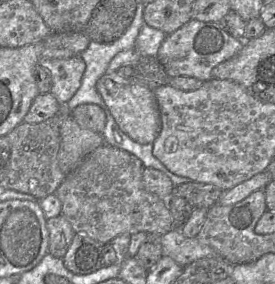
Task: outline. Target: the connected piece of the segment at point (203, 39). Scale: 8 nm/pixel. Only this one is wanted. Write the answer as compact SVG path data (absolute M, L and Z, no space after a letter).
M191 19L177 31L166 36L159 48L157 58L170 79L184 76L207 82L213 79L213 69L237 55L243 46L244 41L237 40L228 34L219 22L202 22Z

